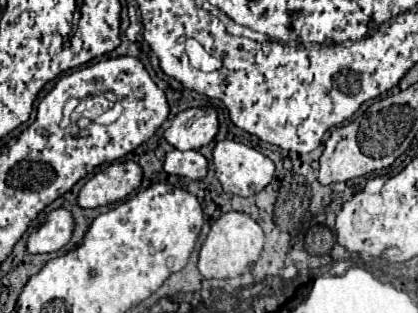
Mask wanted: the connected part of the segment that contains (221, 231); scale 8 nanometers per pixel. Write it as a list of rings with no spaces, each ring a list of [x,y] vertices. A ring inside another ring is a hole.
[[[229,211],[225,215],[221,215],[211,225],[211,231],[209,231],[205,243],[201,245],[201,251],[199,251],[199,271],[201,271],[201,275],[217,277],[217,279],[243,275],[259,259],[259,255],[263,251],[263,239],[265,239],[263,229],[247,213]]]

